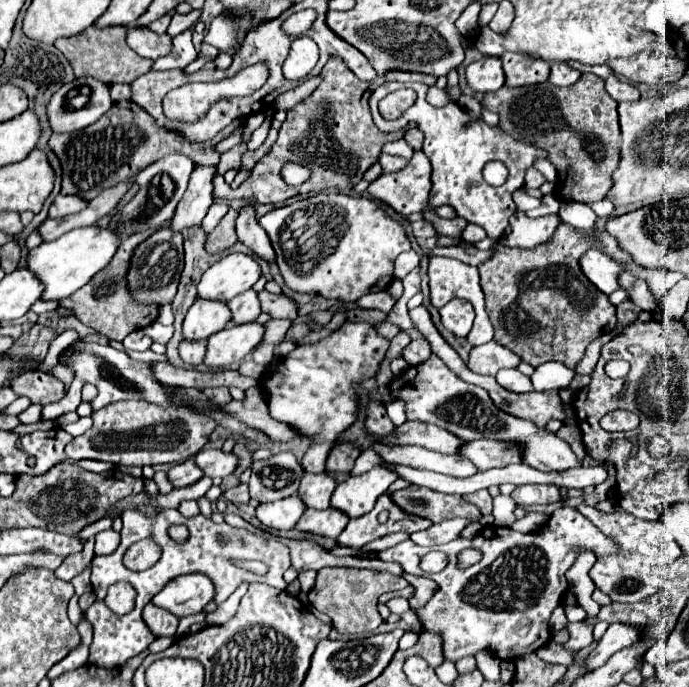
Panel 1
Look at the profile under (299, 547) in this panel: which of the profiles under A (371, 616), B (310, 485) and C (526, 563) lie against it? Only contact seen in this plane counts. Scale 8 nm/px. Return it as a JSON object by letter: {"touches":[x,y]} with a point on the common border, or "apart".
{"A":{"touches":[361,567]},"B":"apart","C":{"touches":[392,561]}}

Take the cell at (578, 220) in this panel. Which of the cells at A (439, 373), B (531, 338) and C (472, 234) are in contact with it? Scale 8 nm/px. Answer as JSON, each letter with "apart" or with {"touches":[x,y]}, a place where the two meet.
{"A":"apart","B":{"touches":[577,227]},"C":"apart"}

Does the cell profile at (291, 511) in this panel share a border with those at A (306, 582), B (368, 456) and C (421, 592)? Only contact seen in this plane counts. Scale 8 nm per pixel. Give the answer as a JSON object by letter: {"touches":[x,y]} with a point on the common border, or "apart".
{"A":"apart","B":"apart","C":"apart"}

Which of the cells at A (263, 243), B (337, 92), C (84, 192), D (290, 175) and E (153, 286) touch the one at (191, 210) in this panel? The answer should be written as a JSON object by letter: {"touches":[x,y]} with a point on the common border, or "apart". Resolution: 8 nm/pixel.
{"A":"apart","B":{"touches":[213,185]},"C":{"touches":[206,165]},"D":"apart","E":{"touches":[175,230]}}

